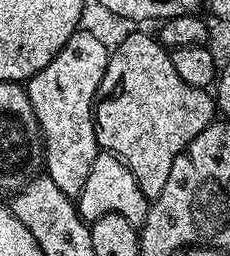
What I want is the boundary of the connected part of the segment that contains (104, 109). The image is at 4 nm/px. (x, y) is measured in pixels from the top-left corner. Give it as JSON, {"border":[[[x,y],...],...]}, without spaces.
{"border":[[[132,32],[117,48],[111,49],[106,74],[96,91],[96,142],[103,151],[113,152],[122,162],[126,162],[126,166],[130,166],[130,174],[138,178],[142,194],[155,198],[162,194],[166,178],[170,178],[170,166],[174,166],[174,158],[178,158],[181,150],[212,123],[212,108],[214,112],[213,93],[182,82],[182,78],[174,70],[169,49],[155,35]]]}

